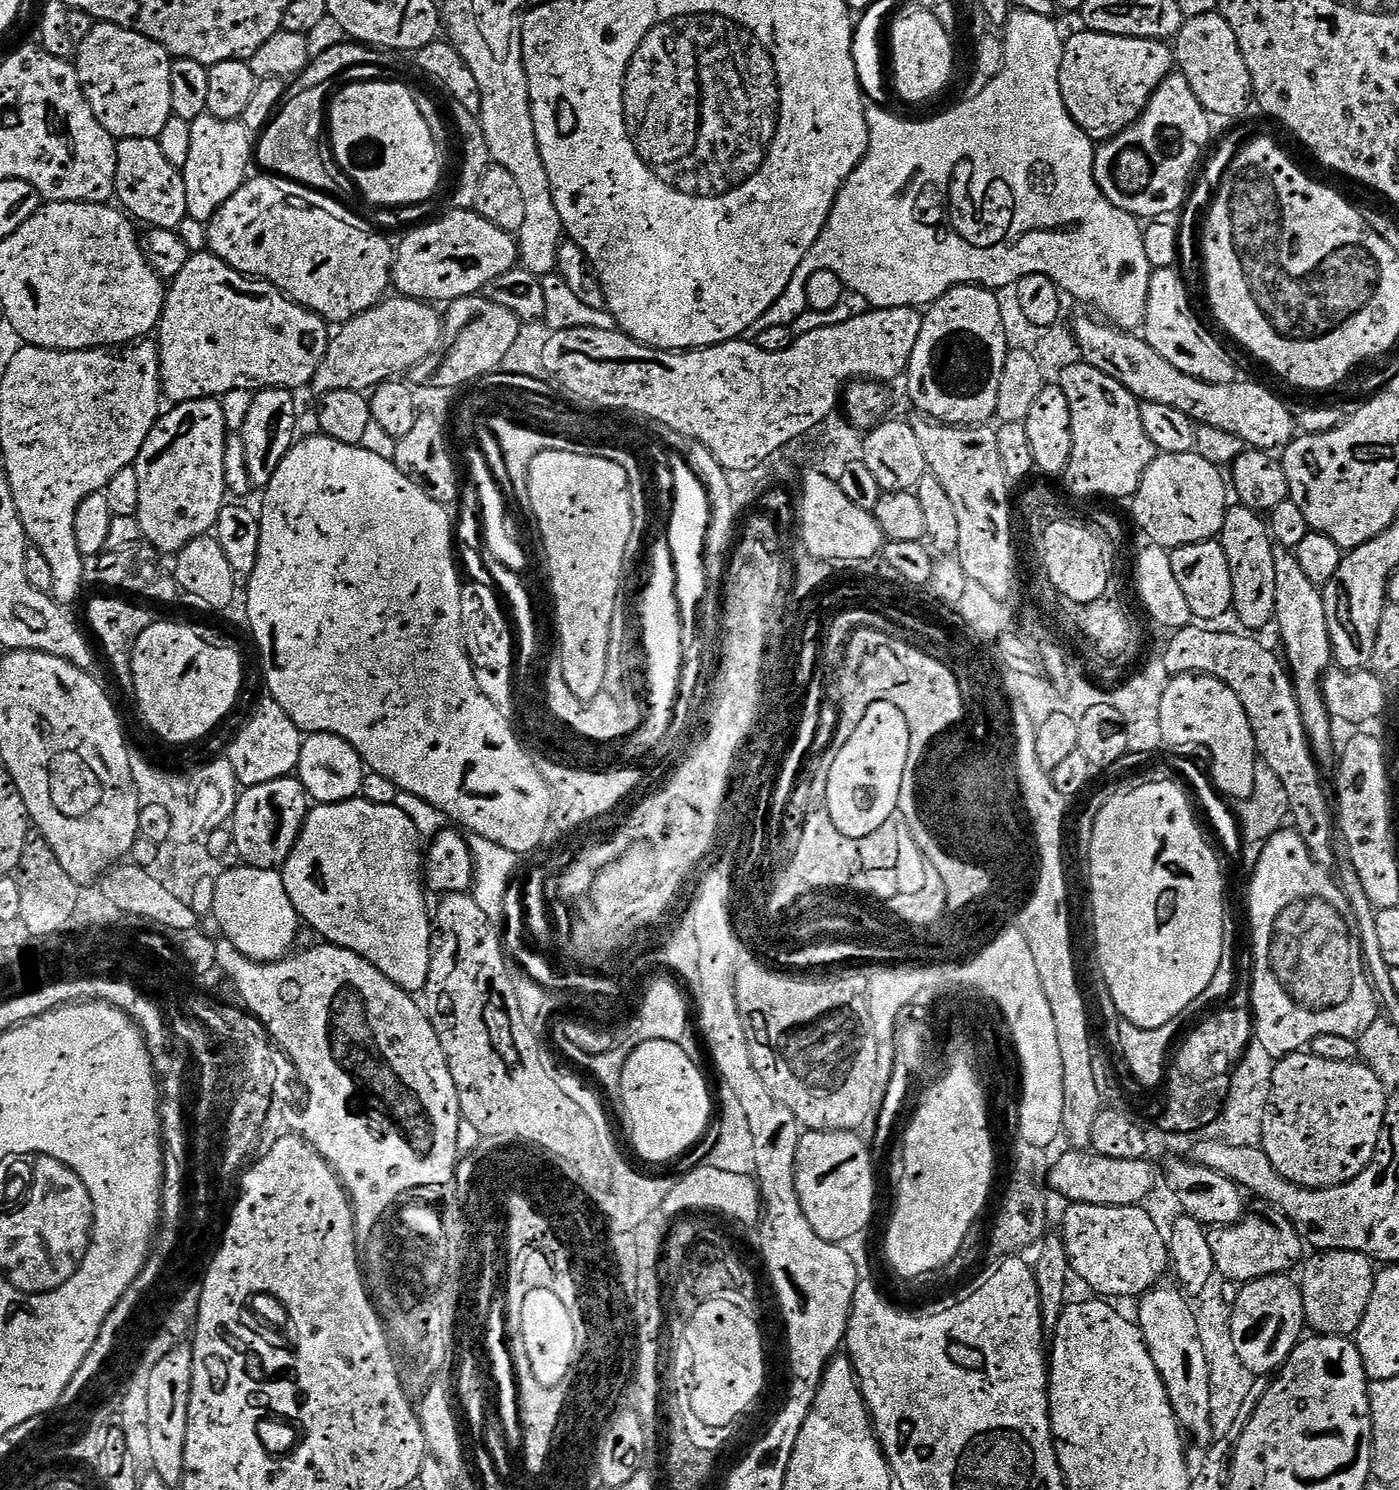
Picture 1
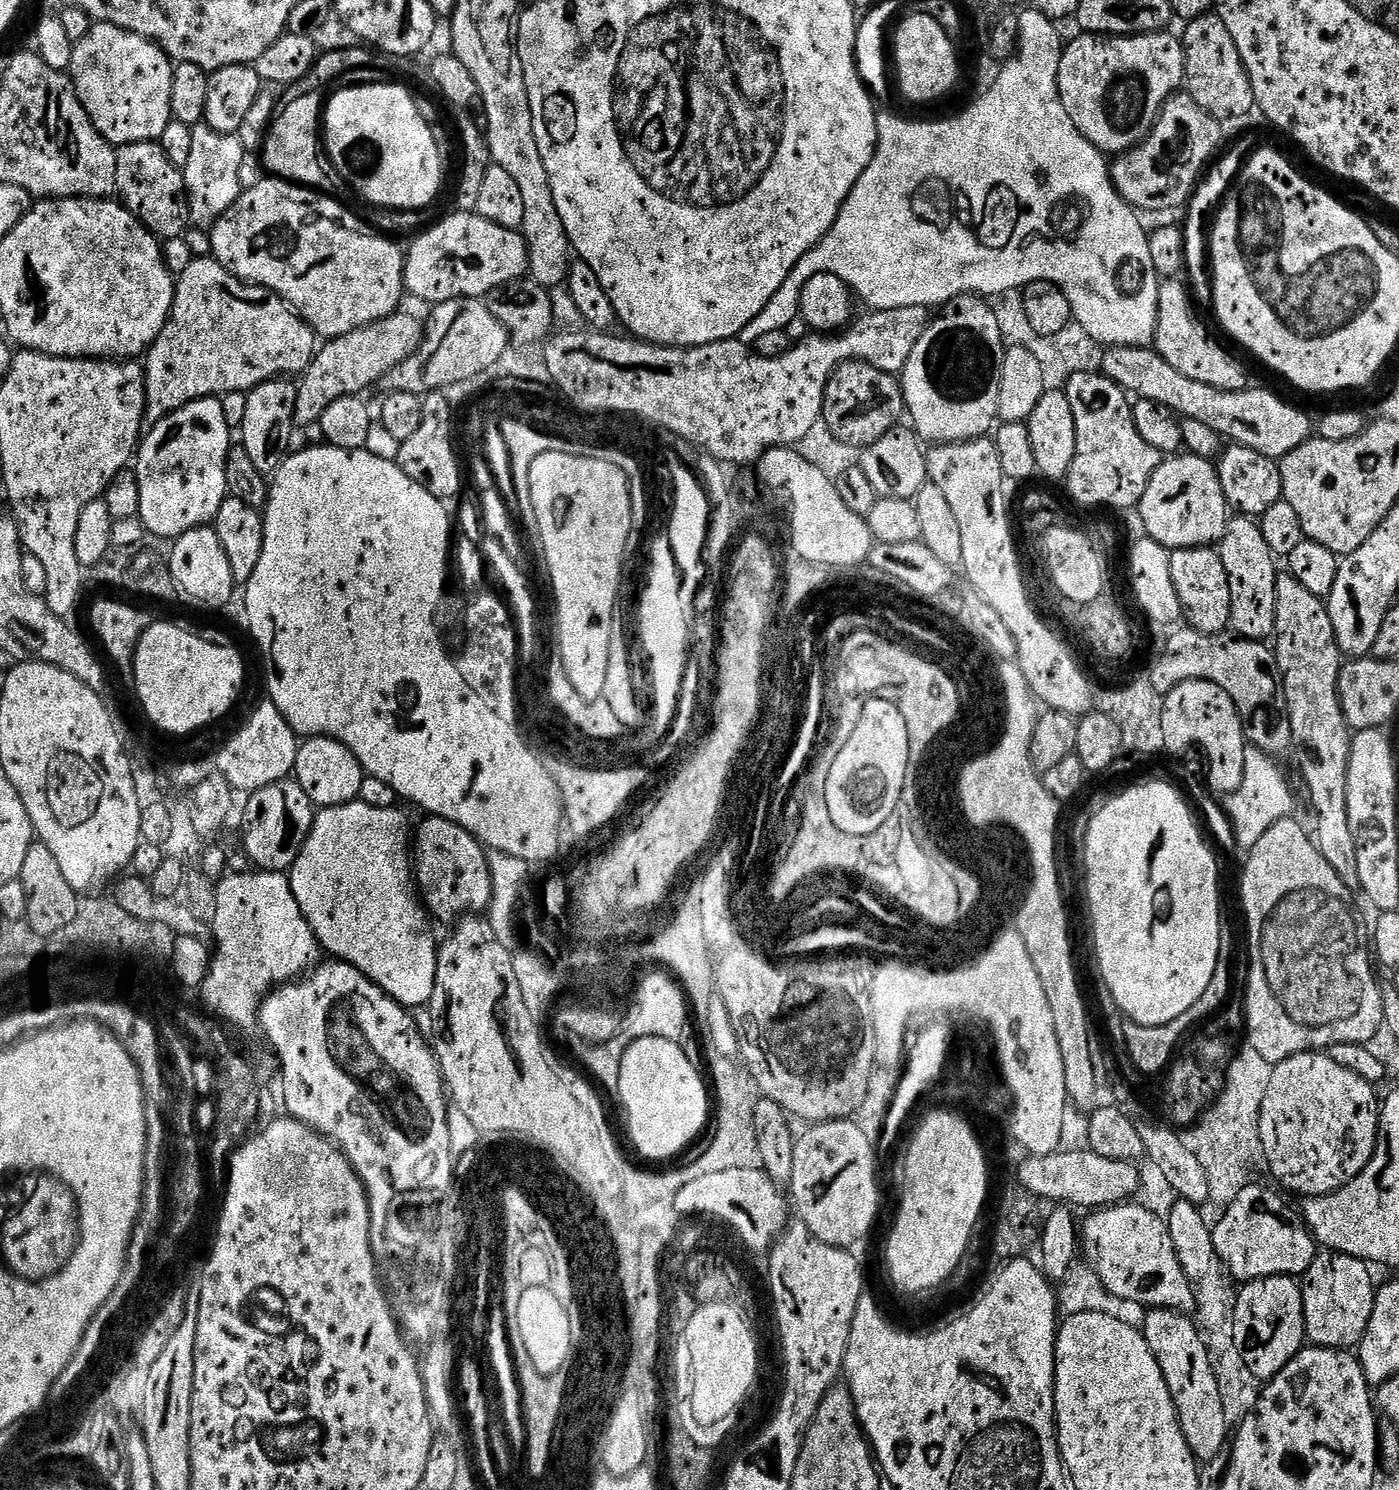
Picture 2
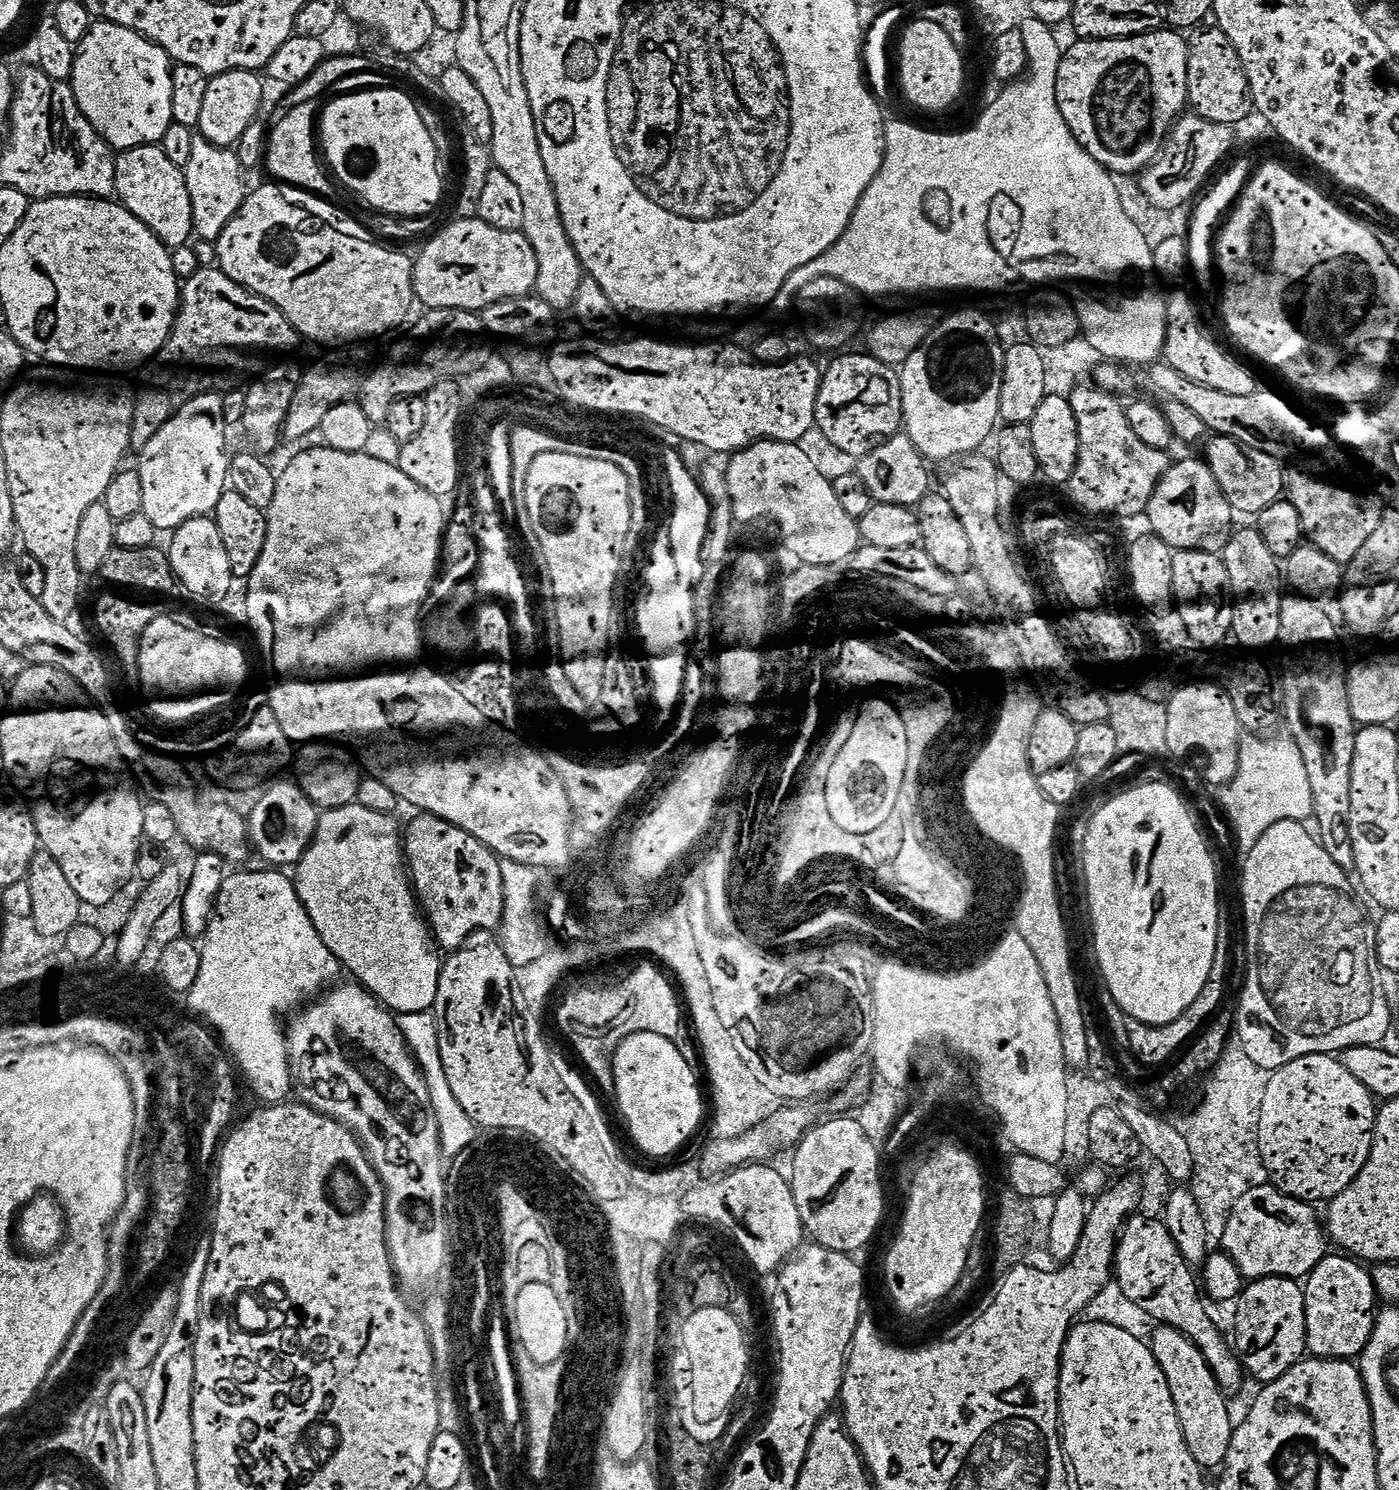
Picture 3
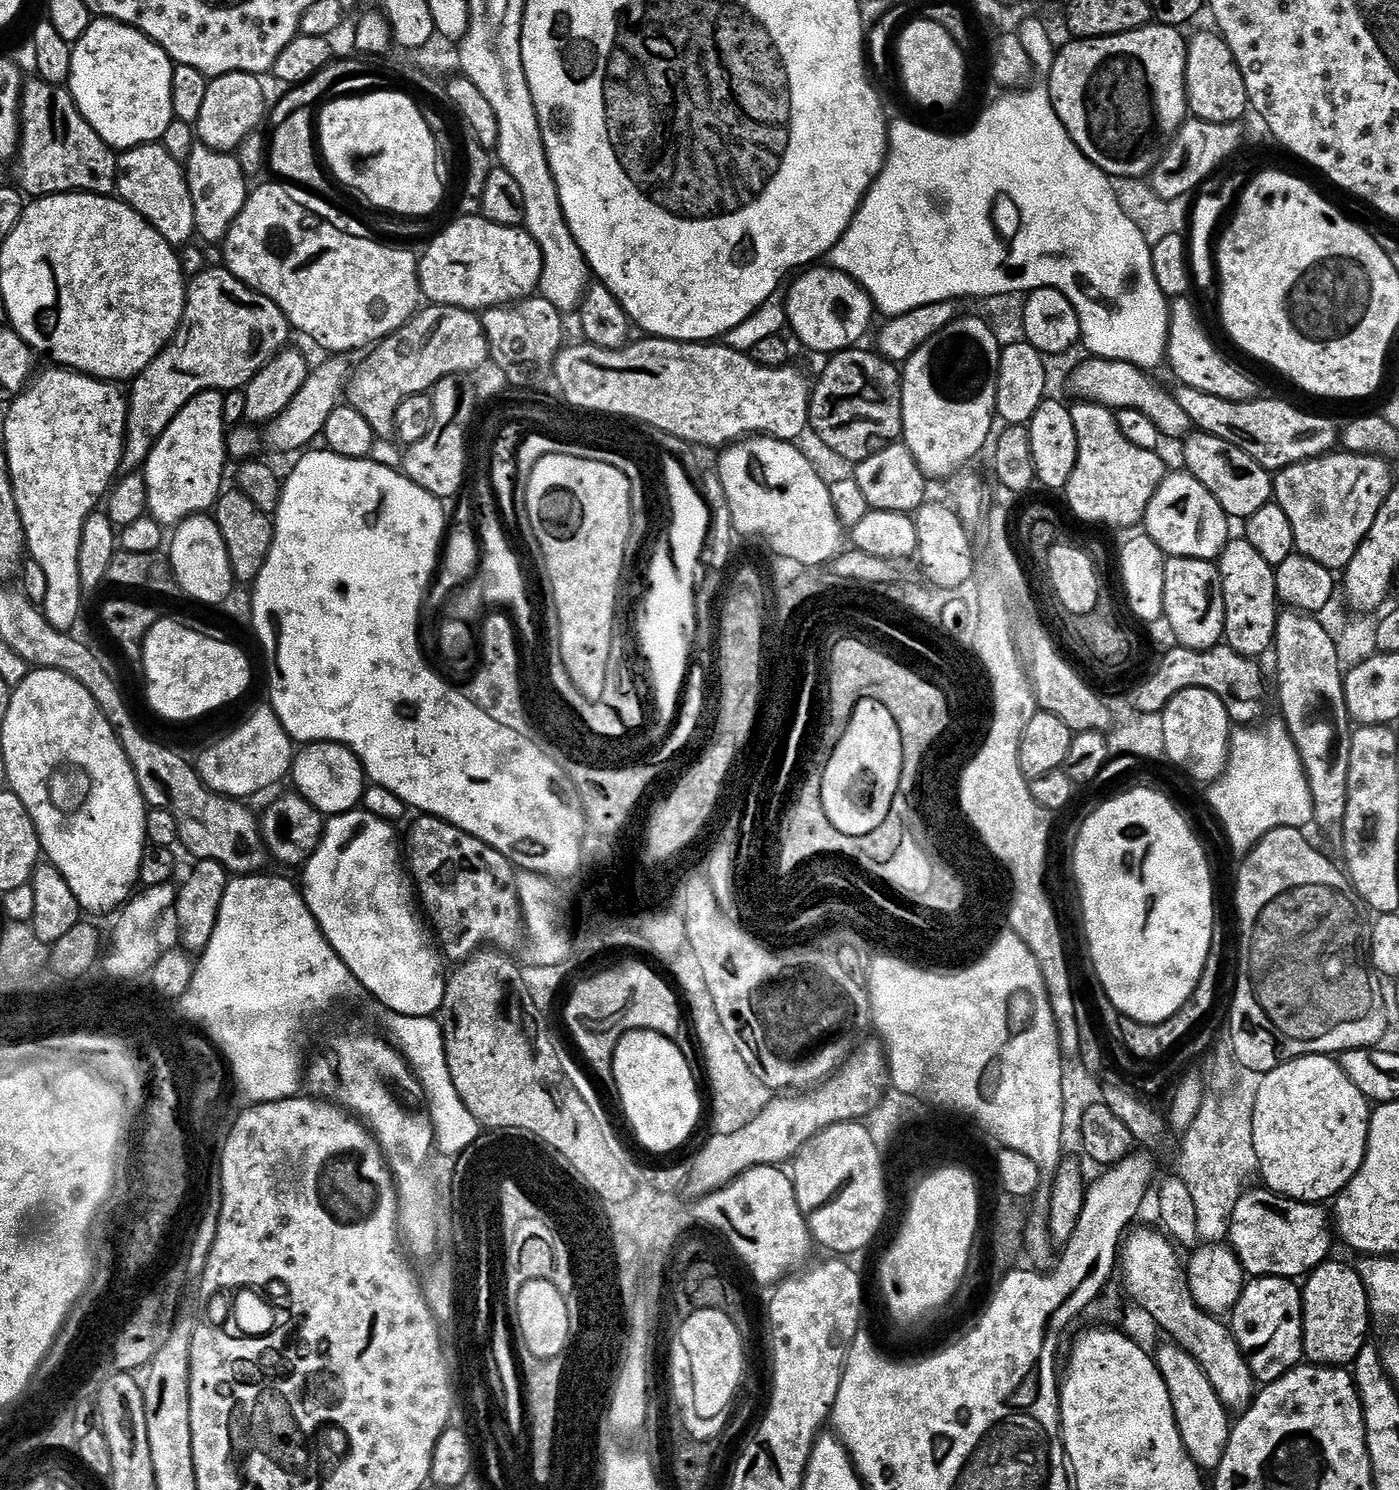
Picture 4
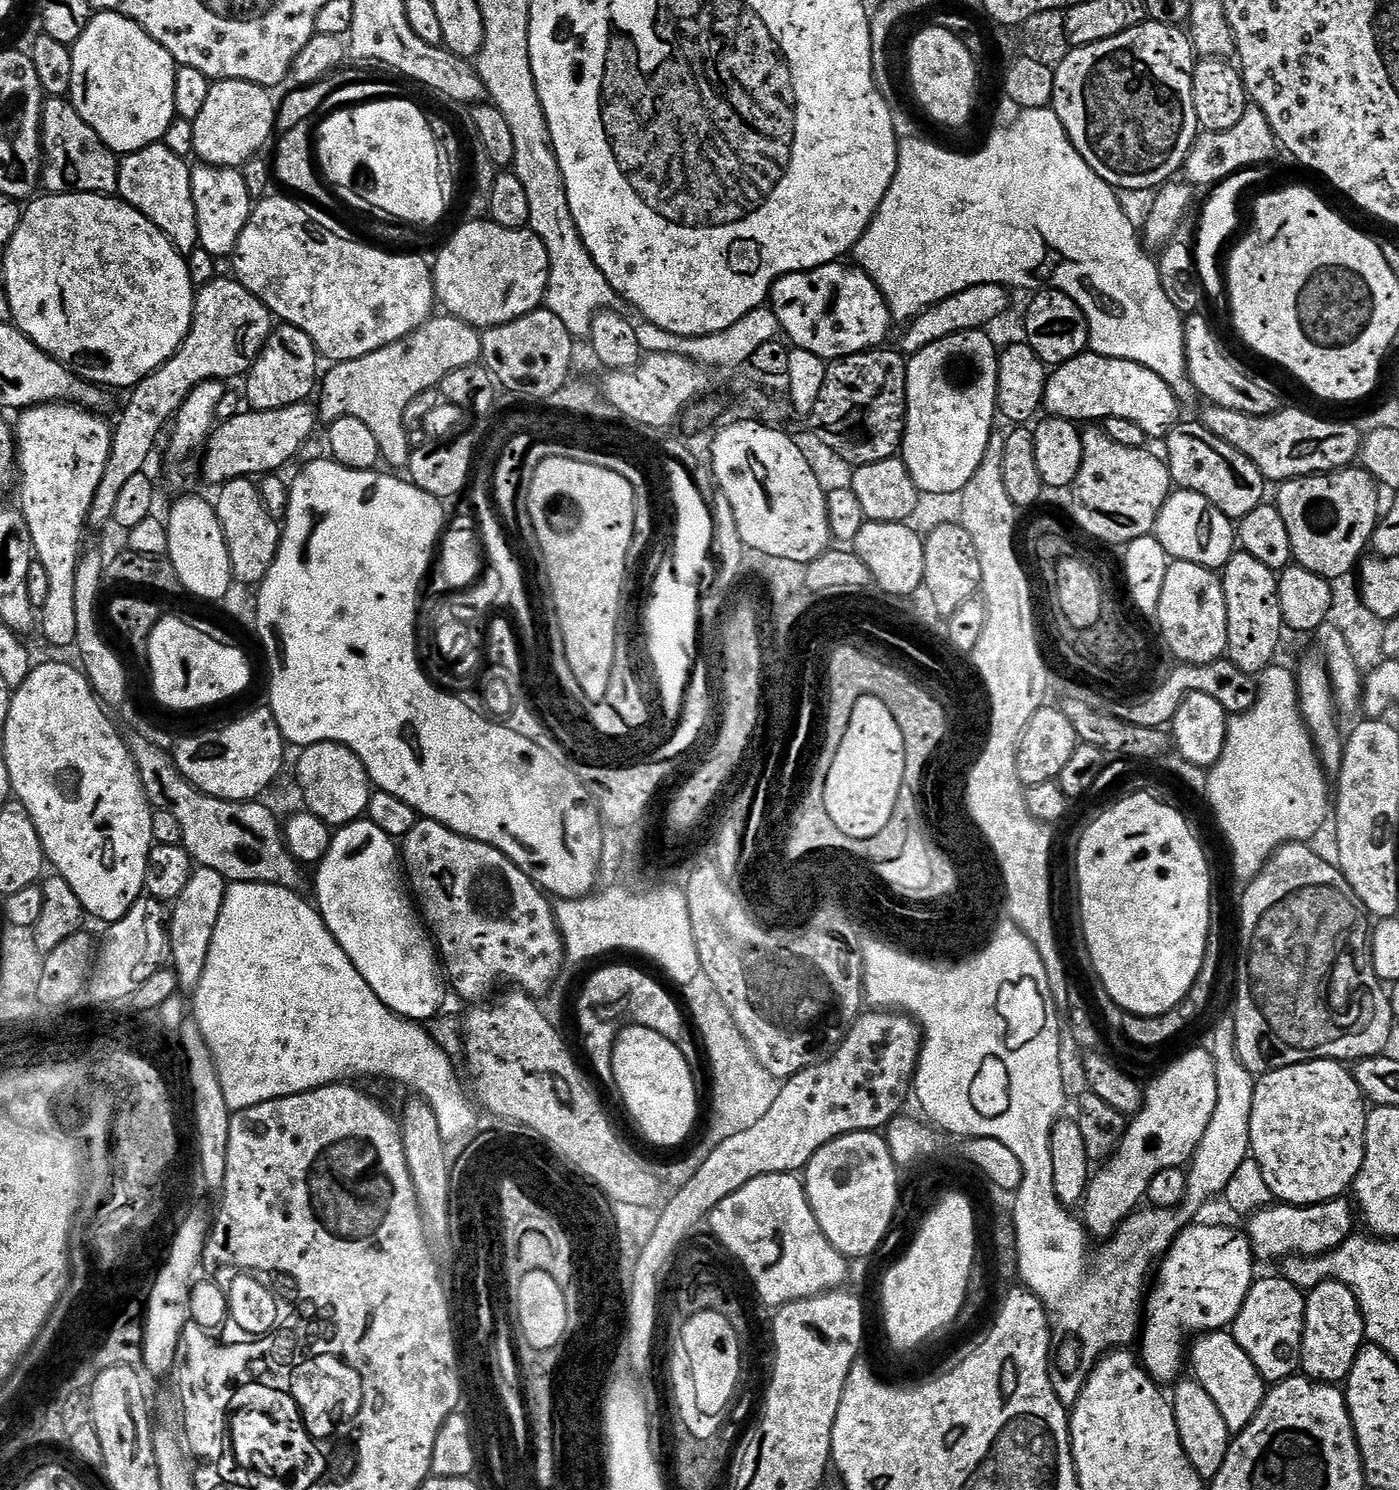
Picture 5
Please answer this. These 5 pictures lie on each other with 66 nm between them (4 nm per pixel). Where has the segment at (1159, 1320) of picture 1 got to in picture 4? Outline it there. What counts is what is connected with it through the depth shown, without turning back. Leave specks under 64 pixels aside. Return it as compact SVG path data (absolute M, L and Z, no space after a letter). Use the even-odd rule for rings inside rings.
M1174 1342L1166 1343L1155 1353L1154 1359L1166 1386L1170 1390L1170 1402L1174 1406L1174 1418L1178 1422L1178 1430L1182 1434L1182 1442L1190 1454L1190 1458L1202 1470L1215 1470L1222 1462L1224 1451L1228 1445L1230 1431L1229 1409L1218 1398L1214 1386L1198 1362L1186 1350L1182 1350Z

